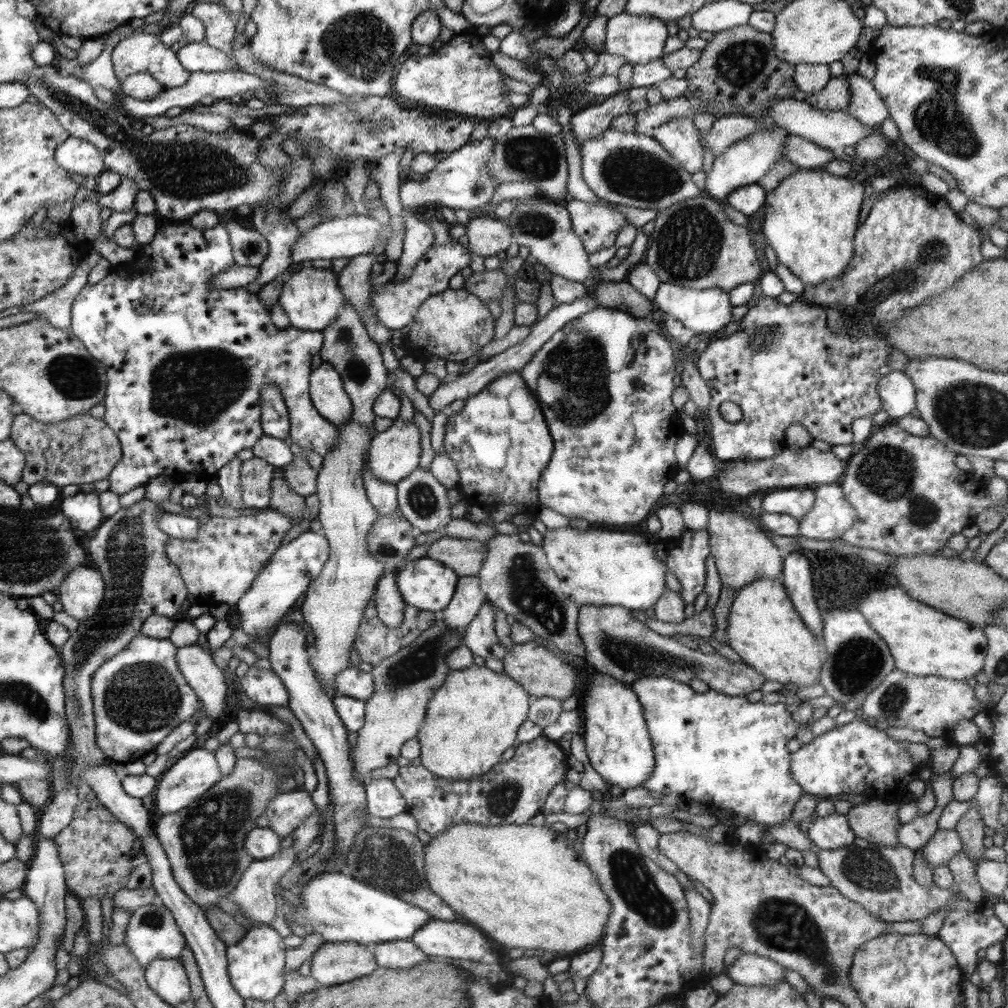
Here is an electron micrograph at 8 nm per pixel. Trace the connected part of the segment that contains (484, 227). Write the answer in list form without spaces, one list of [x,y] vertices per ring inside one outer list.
[[[494,216],[472,218],[466,225],[466,231],[470,253],[478,257],[486,258],[514,250],[510,226]]]

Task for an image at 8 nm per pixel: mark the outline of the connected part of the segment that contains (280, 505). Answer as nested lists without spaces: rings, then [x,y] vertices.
[[[280,467],[273,470],[273,479],[271,482],[271,499],[269,508],[277,509],[285,513],[286,516],[293,516],[293,522],[300,523],[303,520],[303,512],[306,508],[306,498],[296,494],[286,484],[285,478]]]

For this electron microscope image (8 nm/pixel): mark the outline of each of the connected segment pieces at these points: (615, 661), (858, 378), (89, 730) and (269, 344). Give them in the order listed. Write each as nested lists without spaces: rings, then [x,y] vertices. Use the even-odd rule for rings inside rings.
[[[582,605],[577,618],[577,631],[586,647],[586,660],[591,670],[603,673],[630,686],[632,683],[647,677],[664,677],[689,685],[692,679],[704,681],[711,690],[727,696],[746,696],[766,682],[766,678],[746,664],[728,661],[720,654],[704,654],[700,649],[694,650],[677,641],[674,636],[658,634],[646,623],[636,620],[629,608],[620,605]]]
[[[760,295],[756,297],[756,303],[752,308],[748,308],[748,313],[742,318],[742,327],[733,335],[728,335],[723,338],[708,338],[707,348],[701,353],[695,355],[695,365],[701,374],[701,377],[710,386],[711,401],[710,410],[708,410],[708,418],[710,418],[710,424],[712,424],[712,430],[710,430],[710,440],[714,444],[714,456],[722,462],[730,460],[766,460],[772,456],[778,456],[778,453],[782,452],[782,448],[787,446],[785,439],[786,428],[791,424],[801,424],[804,428],[810,431],[810,434],[814,439],[823,440],[828,444],[834,446],[837,444],[851,444],[852,442],[852,430],[851,424],[856,418],[872,418],[872,416],[882,409],[882,401],[880,400],[877,386],[882,376],[878,373],[878,368],[886,364],[888,354],[894,349],[888,341],[879,338],[874,335],[868,335],[868,329],[863,324],[856,322],[844,322],[844,329],[840,329],[838,333],[832,333],[827,326],[827,309],[814,303],[808,303],[803,300],[792,304],[782,304],[778,302],[778,299],[773,299],[768,296]],[[859,326],[859,331],[850,331],[850,327]],[[722,402],[734,402],[740,406],[743,417],[737,423],[730,423],[724,420],[720,415],[719,406]]]
[[[146,498],[139,500],[136,504],[127,507],[120,507],[120,510],[111,517],[104,518],[96,528],[94,537],[89,536],[89,532],[81,533],[77,530],[77,535],[86,545],[86,550],[90,553],[90,558],[94,560],[94,568],[101,572],[105,579],[105,600],[101,604],[100,610],[90,620],[85,620],[79,624],[78,630],[70,635],[66,644],[62,646],[62,657],[64,658],[66,673],[64,677],[65,688],[65,711],[69,722],[69,732],[72,734],[69,750],[65,755],[57,756],[51,767],[51,776],[48,782],[52,785],[53,796],[68,792],[70,788],[79,788],[82,784],[81,776],[85,768],[90,765],[109,765],[111,758],[97,743],[96,716],[93,712],[92,680],[102,664],[109,662],[118,653],[125,651],[144,629],[145,620],[152,615],[172,617],[180,604],[186,600],[188,592],[184,586],[180,569],[168,557],[169,535],[165,533],[158,524],[158,517],[165,511],[154,501]]]
[[[164,220],[164,222],[159,222],[158,231],[152,242],[149,245],[141,246],[141,253],[135,258],[135,261],[124,264],[123,271],[108,273],[100,282],[86,285],[76,297],[72,309],[70,309],[71,332],[108,369],[107,392],[104,400],[102,400],[105,413],[101,419],[112,428],[122,444],[123,459],[108,475],[108,491],[121,496],[135,488],[146,485],[149,480],[158,476],[171,478],[181,472],[206,474],[209,478],[215,477],[218,470],[234,459],[240,450],[256,446],[257,440],[264,435],[264,430],[261,427],[261,399],[262,391],[265,390],[267,383],[277,386],[279,392],[281,392],[281,397],[289,411],[289,423],[291,424],[289,435],[294,444],[302,445],[323,458],[337,444],[339,440],[337,426],[326,420],[317,411],[317,407],[312,406],[312,402],[310,402],[309,378],[312,374],[312,358],[319,354],[324,346],[322,331],[310,332],[292,327],[280,330],[272,324],[270,312],[266,310],[265,302],[256,294],[244,290],[243,287],[227,289],[210,287],[211,279],[214,276],[221,275],[234,264],[236,264],[236,258],[233,257],[231,234],[223,224],[206,230],[198,229],[188,222]]]

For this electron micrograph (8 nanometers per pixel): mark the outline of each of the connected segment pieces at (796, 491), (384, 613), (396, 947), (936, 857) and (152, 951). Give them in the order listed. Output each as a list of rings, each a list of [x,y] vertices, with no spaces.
[[[796,487],[765,494],[761,508],[770,514],[786,514],[800,521],[814,503],[815,487]]]
[[[389,569],[381,576],[381,580],[377,584],[376,594],[372,599],[377,605],[380,619],[386,625],[389,625],[390,628],[402,626],[404,615],[410,610],[398,588],[397,573],[395,570]]]
[[[410,939],[378,943],[371,948],[378,966],[382,968],[412,968],[428,960],[428,956],[424,956],[424,952]]]
[[[938,829],[934,836],[921,847],[921,853],[927,865],[932,869],[935,866],[942,866],[956,854],[963,850],[963,844],[955,829]]]
[[[154,902],[132,912],[124,944],[129,946],[133,955],[137,957],[144,968],[156,959],[178,959],[185,947],[188,946],[184,933],[170,909],[160,903],[154,904]]]

